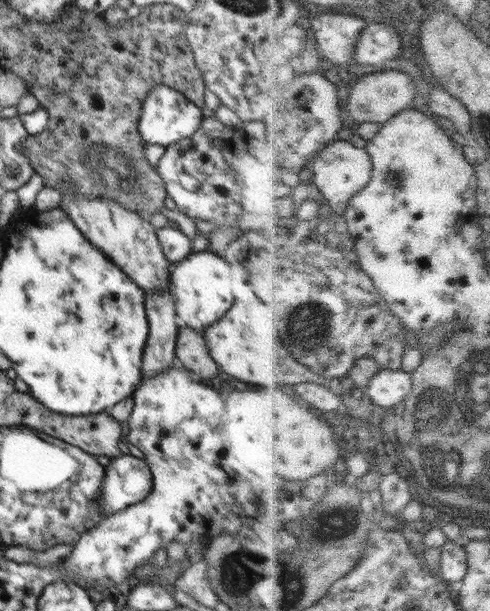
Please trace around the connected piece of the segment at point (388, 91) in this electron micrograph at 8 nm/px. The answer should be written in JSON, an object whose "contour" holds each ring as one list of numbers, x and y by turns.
{"contour":[[394,67,386,68,384,72,375,73,371,77,363,77,363,81,355,87,355,93,351,93,349,97,349,113,352,119,357,119,361,123,372,121,384,125,403,110,413,106,417,91,419,87,411,75]]}

